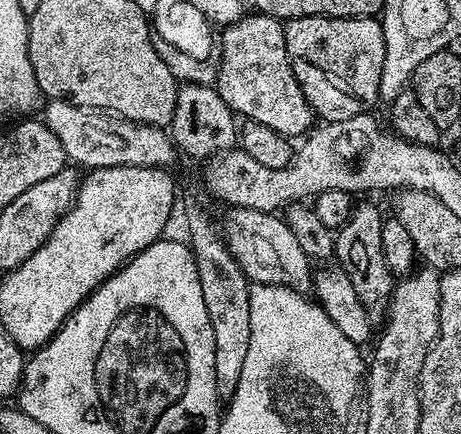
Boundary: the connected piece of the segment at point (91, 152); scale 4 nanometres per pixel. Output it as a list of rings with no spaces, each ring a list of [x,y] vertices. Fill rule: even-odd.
[[[51,99],[45,104],[44,122],[52,133],[64,145],[64,153],[71,164],[82,169],[96,167],[165,167],[173,168],[174,158],[179,158],[179,148],[174,146],[173,139],[161,127],[153,127],[147,123],[134,123],[130,119],[121,118],[113,113],[98,111],[94,107],[72,105],[63,99]]]

